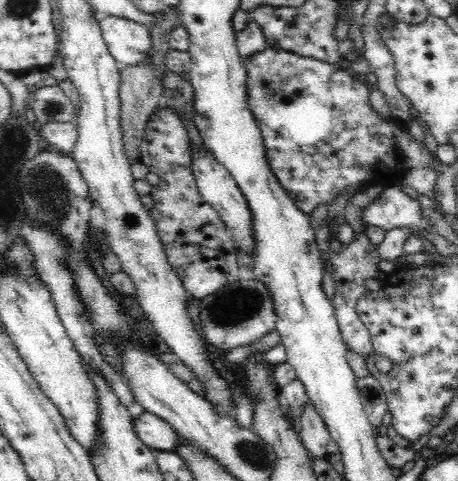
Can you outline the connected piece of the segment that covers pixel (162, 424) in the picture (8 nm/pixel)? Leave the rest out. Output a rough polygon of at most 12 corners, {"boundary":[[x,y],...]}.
{"boundary":[[142,412],[132,429],[151,450],[175,452],[178,435],[161,417]]}

